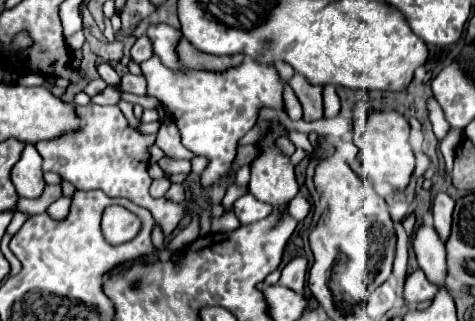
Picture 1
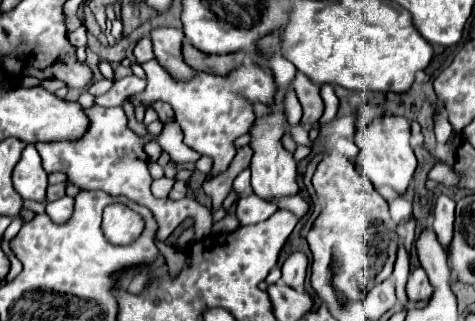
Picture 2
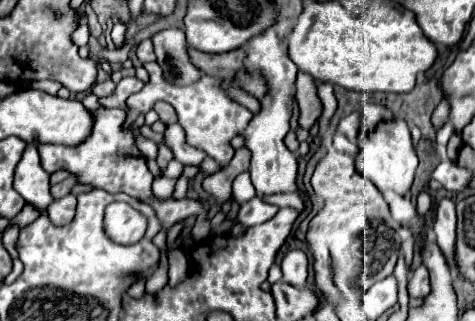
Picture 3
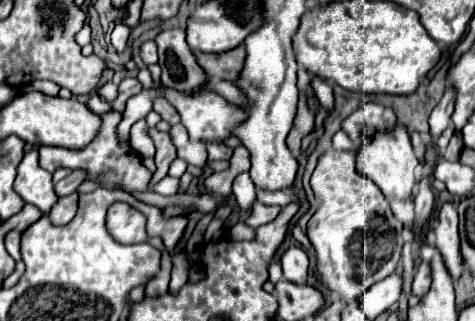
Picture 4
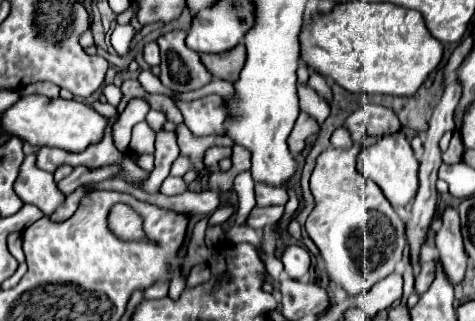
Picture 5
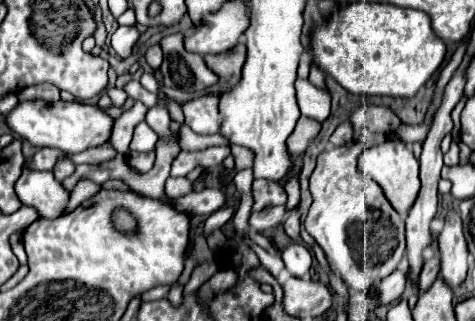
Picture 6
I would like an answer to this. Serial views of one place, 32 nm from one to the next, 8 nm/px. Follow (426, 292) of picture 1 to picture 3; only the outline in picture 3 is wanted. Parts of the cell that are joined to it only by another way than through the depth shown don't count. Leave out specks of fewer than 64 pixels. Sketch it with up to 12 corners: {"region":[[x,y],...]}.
{"region":[[422,264],[408,282],[408,294],[424,298],[430,292],[430,274]]}

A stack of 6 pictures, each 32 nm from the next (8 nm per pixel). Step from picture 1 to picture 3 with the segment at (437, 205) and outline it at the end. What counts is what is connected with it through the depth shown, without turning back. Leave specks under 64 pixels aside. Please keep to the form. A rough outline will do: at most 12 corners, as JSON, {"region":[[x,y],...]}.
{"region":[[452,200],[438,204],[436,244],[450,270],[456,266],[456,210]]}

